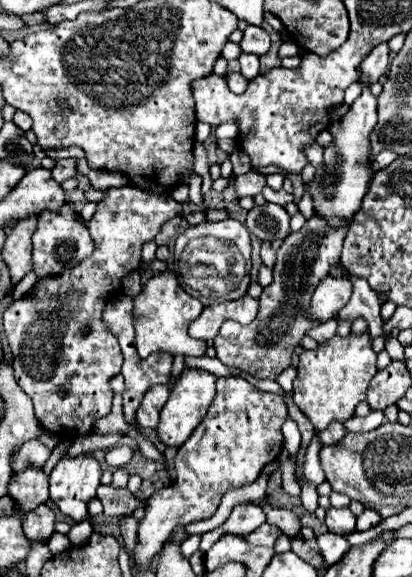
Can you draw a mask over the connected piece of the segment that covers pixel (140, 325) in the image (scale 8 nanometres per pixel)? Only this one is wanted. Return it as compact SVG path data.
M172 271L158 273L142 287L142 293L134 299L134 329L136 329L136 349L142 359L146 359L150 353L170 353L176 355L194 355L202 357L206 353L206 343L200 339L192 339L188 335L188 325L202 313L204 305L188 295L180 285Z

